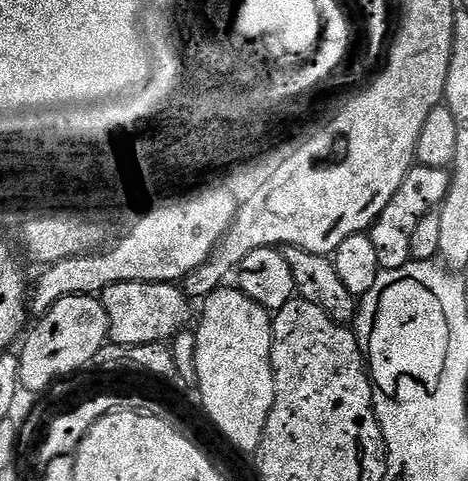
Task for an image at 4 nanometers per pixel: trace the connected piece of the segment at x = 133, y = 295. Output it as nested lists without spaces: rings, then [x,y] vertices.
[[[116,283],[105,288],[100,292],[99,298],[101,304],[107,309],[107,317],[109,318],[109,338],[108,342],[118,343],[119,345],[151,345],[152,343],[164,343],[172,340],[173,336],[179,331],[186,330],[189,319],[189,299],[181,292],[182,288],[175,283]]]

